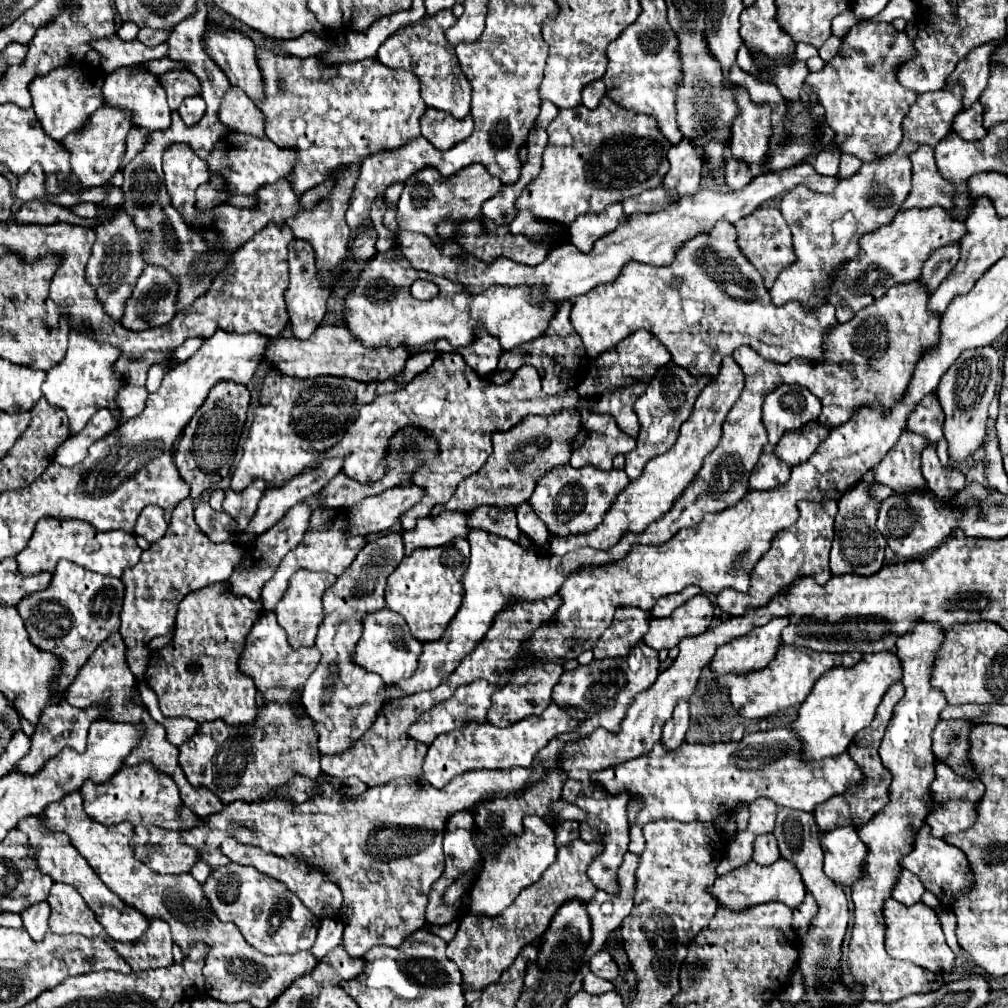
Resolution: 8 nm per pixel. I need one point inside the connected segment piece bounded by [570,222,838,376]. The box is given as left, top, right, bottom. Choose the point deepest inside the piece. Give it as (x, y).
(722, 303)

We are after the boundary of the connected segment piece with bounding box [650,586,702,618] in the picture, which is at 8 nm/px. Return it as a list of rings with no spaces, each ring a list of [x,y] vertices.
[[[688,586],[686,590],[682,590],[680,594],[668,594],[668,598],[660,598],[660,602],[656,602],[656,606],[650,610],[652,618],[664,618],[668,614],[672,614],[672,610],[680,604],[684,604],[688,598],[700,594],[702,590],[698,586]]]

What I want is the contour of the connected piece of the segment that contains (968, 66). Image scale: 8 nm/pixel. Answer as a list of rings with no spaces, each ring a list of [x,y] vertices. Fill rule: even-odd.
[[[992,40],[984,46],[972,50],[948,76],[948,84],[962,82],[964,84],[964,108],[976,102],[990,78],[990,56],[1004,40]]]

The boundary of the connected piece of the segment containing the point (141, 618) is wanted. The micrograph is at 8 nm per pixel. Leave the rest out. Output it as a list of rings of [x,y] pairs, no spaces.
[[[218,382],[210,390],[206,402],[192,416],[192,420],[188,422],[188,426],[184,428],[182,436],[176,440],[174,446],[174,462],[178,466],[182,480],[190,486],[190,496],[174,508],[166,534],[160,540],[152,542],[150,548],[142,552],[140,562],[136,566],[124,570],[122,574],[126,594],[124,594],[124,610],[120,614],[122,618],[120,634],[124,642],[128,642],[128,666],[132,666],[132,672],[136,674],[138,680],[142,680],[148,664],[148,642],[154,636],[168,634],[172,630],[180,598],[208,584],[226,582],[232,576],[236,564],[240,564],[242,560],[242,550],[236,548],[234,542],[230,540],[224,544],[208,542],[208,538],[204,538],[204,534],[194,522],[194,502],[200,496],[204,496],[210,488],[214,488],[216,478],[212,478],[208,470],[200,470],[200,466],[196,466],[196,458],[192,458],[190,444],[194,444],[192,438],[196,438],[196,426],[200,426],[200,418],[204,418],[204,414],[212,414],[212,410],[224,410],[224,414],[232,414],[232,418],[236,418],[236,426],[242,426],[246,422],[248,406],[250,406],[250,392],[242,384]]]

